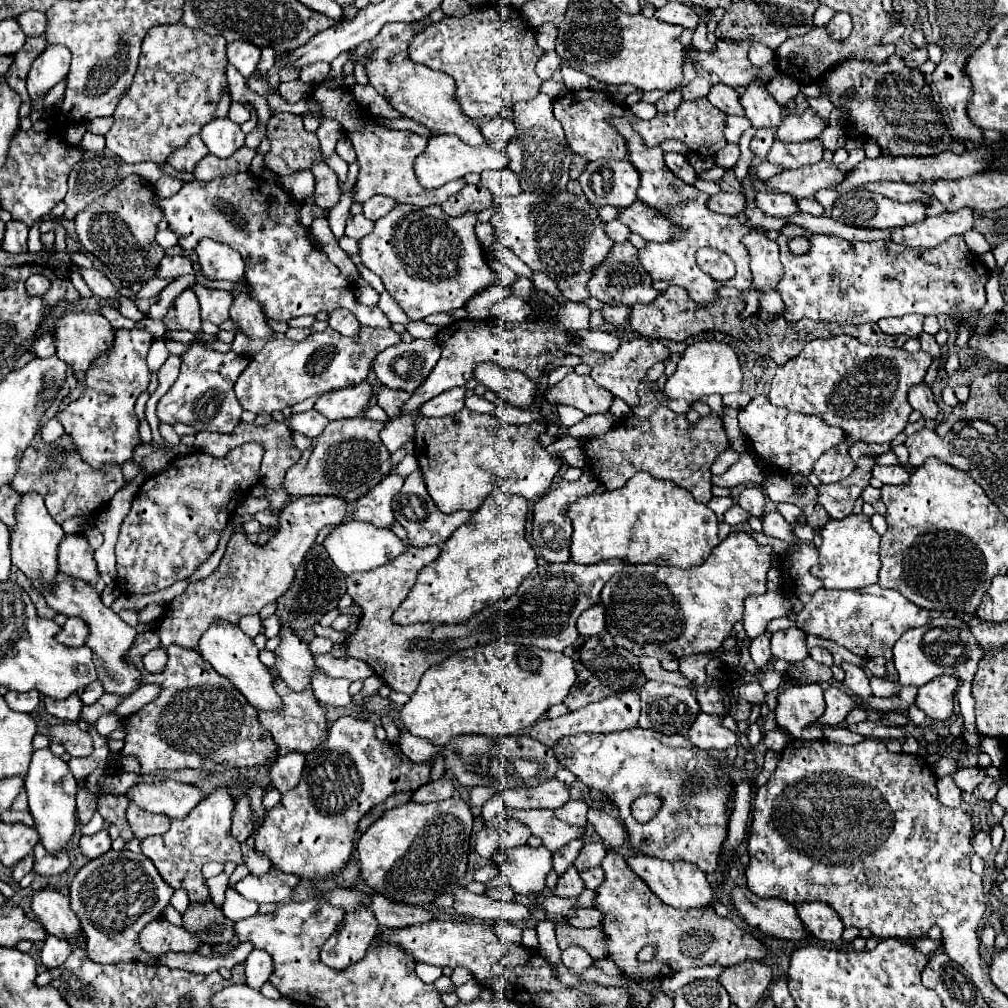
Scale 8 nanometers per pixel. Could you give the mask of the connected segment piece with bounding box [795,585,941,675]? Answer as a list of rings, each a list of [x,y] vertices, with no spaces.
[[[867,585],[861,589],[853,589],[853,591],[843,591],[843,589],[819,589],[813,599],[809,601],[809,605],[805,607],[805,611],[801,611],[799,615],[795,615],[795,623],[801,631],[809,633],[809,635],[817,635],[823,639],[831,639],[839,645],[843,645],[845,649],[853,651],[859,657],[879,657],[883,655],[887,659],[887,675],[895,675],[897,671],[893,669],[893,645],[895,641],[909,629],[913,627],[923,627],[925,623],[929,623],[929,619],[939,617],[941,613],[937,611],[927,611],[921,609],[917,605],[913,605],[909,599],[905,599],[899,591],[895,589],[881,589],[879,585]]]

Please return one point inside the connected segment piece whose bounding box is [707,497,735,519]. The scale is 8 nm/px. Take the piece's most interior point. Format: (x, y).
(719, 504)

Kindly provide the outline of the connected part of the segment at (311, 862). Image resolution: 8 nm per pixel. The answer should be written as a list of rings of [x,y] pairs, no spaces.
[[[339,717],[331,727],[327,741],[319,749],[307,755],[305,771],[299,785],[293,791],[283,793],[283,799],[277,807],[267,811],[267,817],[261,829],[255,833],[255,851],[271,861],[273,869],[293,873],[303,881],[321,881],[337,877],[349,863],[353,851],[353,839],[357,833],[359,819],[367,811],[383,803],[391,793],[397,791],[417,791],[429,781],[431,767],[427,763],[413,763],[401,755],[397,743],[379,741],[375,737],[373,721],[359,721],[355,717]]]

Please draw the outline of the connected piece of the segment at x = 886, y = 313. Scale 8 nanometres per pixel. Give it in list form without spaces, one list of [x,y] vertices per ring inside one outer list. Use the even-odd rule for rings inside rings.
[[[785,225],[779,231],[777,245],[781,247],[781,263],[785,267],[785,275],[779,281],[779,291],[785,301],[783,317],[789,323],[807,317],[813,321],[861,325],[907,313],[949,315],[955,305],[961,311],[981,309],[985,305],[985,283],[991,271],[979,257],[969,255],[961,235],[933,249],[909,249],[889,239],[871,243],[847,241],[837,235],[811,233],[799,225]],[[797,235],[809,237],[811,251],[807,255],[797,257],[789,251],[787,239]]]

